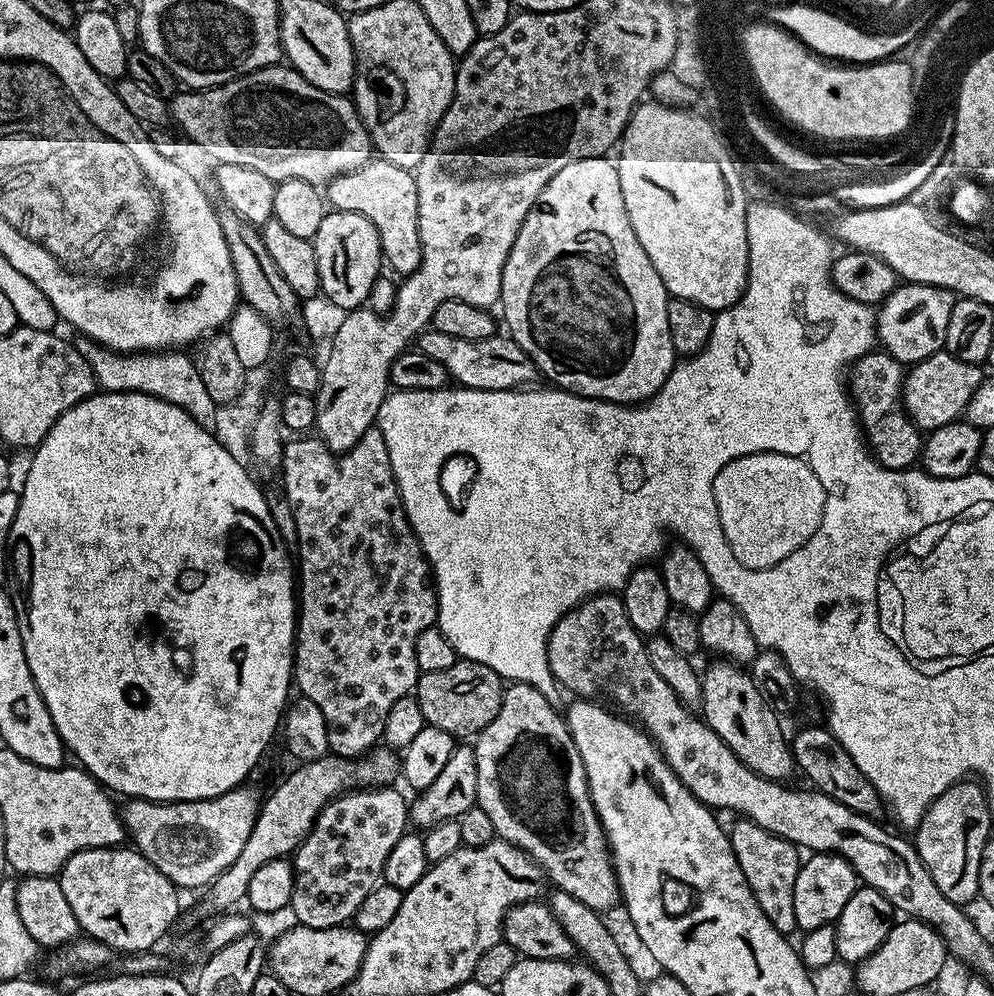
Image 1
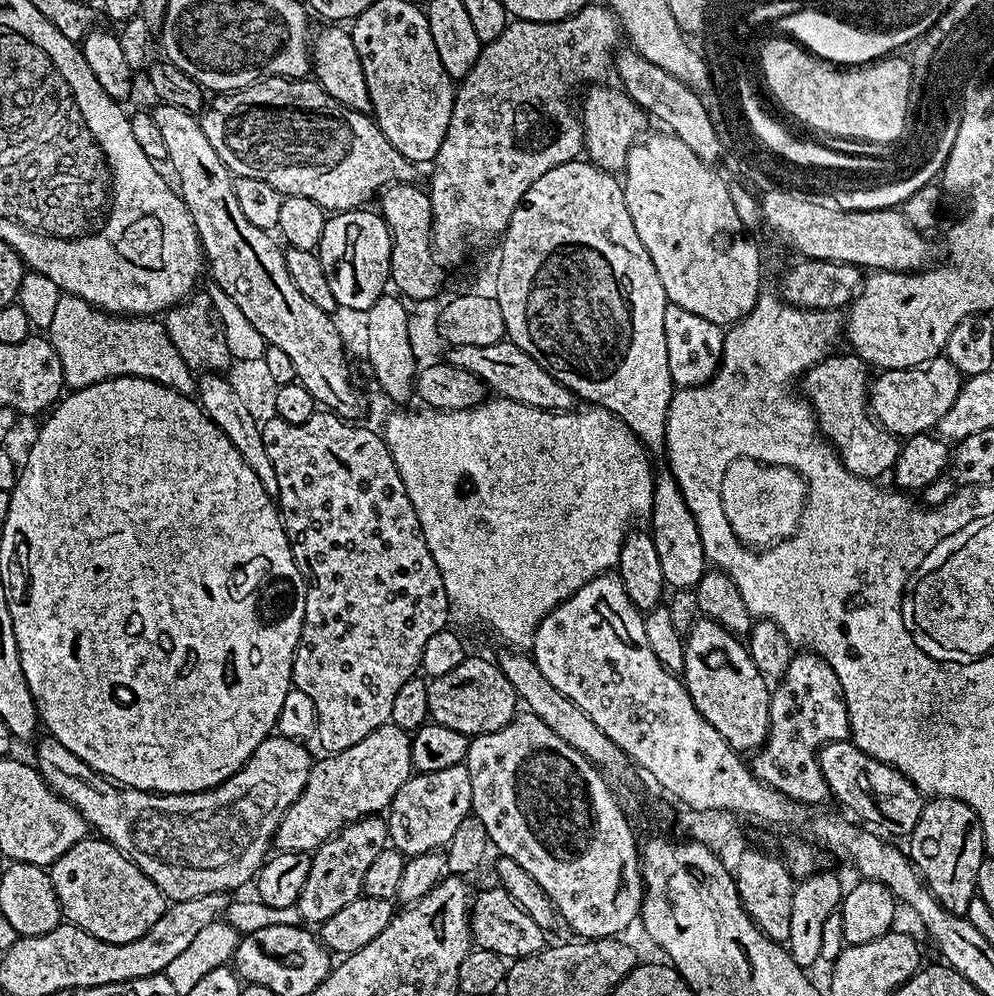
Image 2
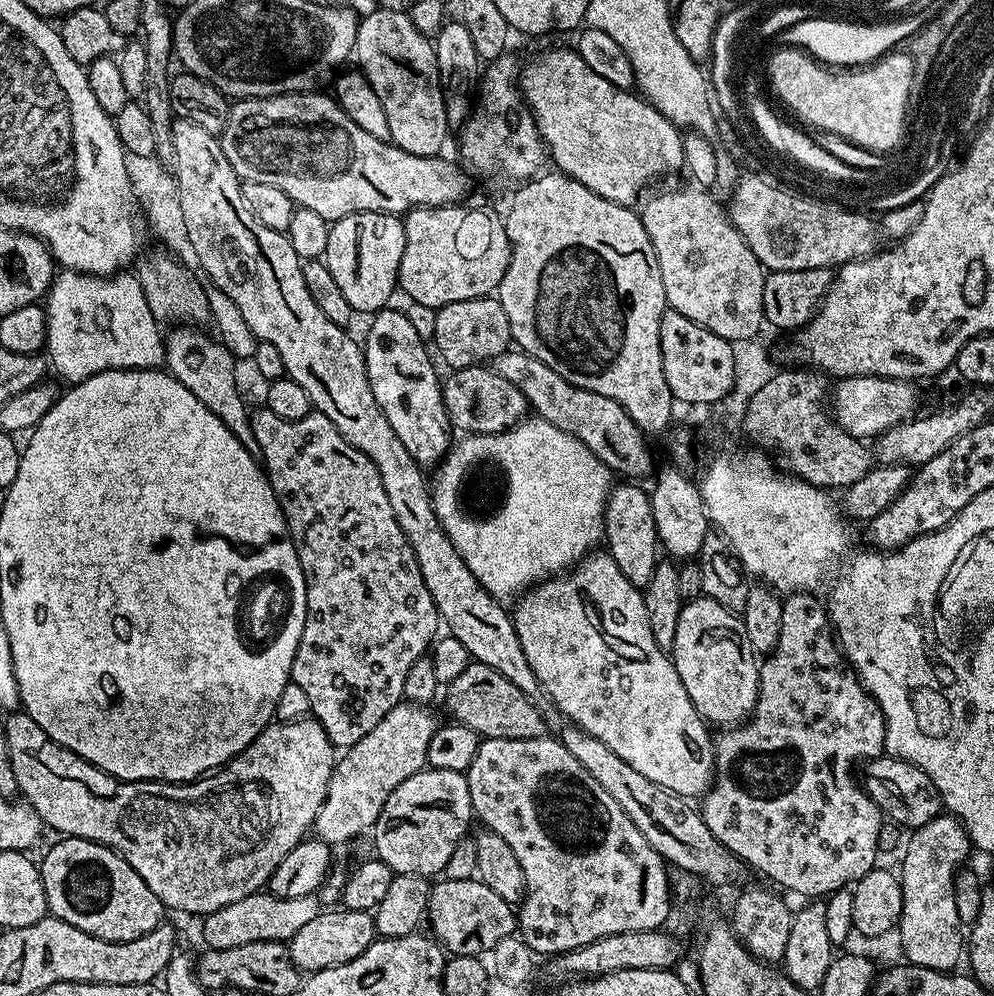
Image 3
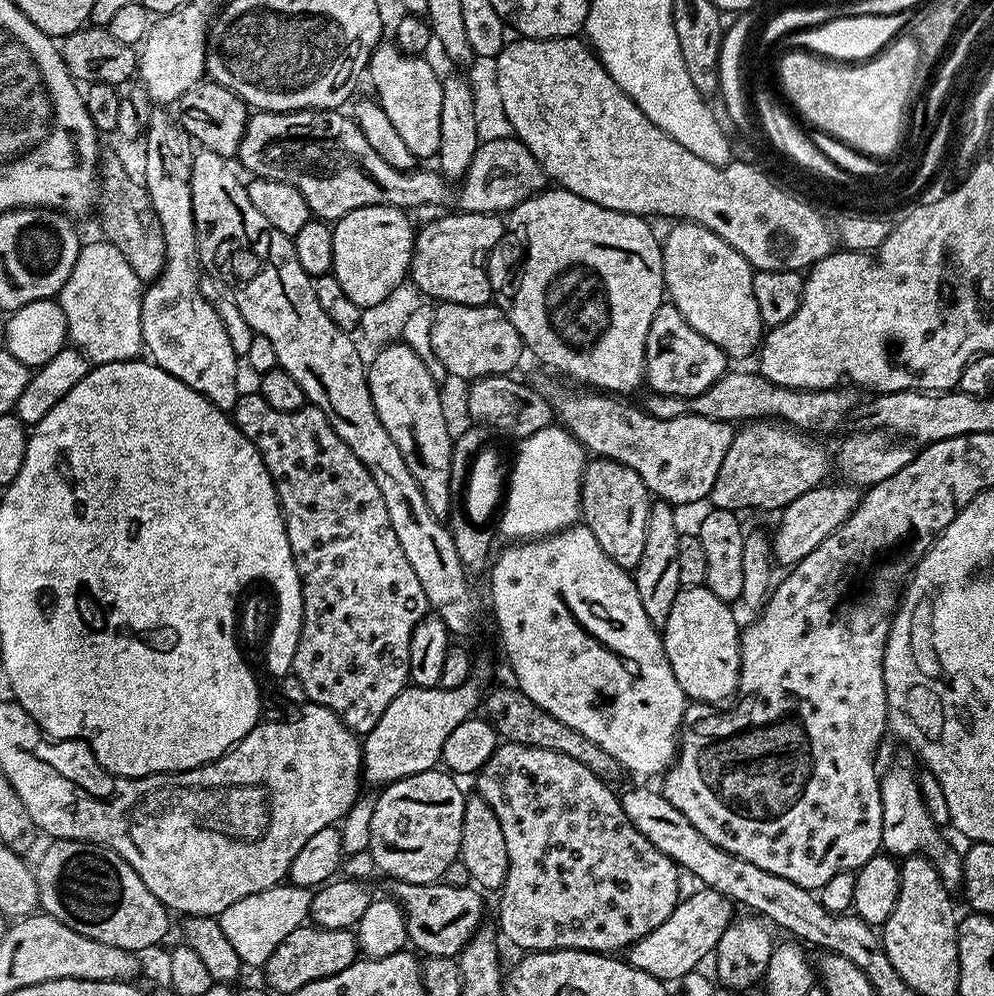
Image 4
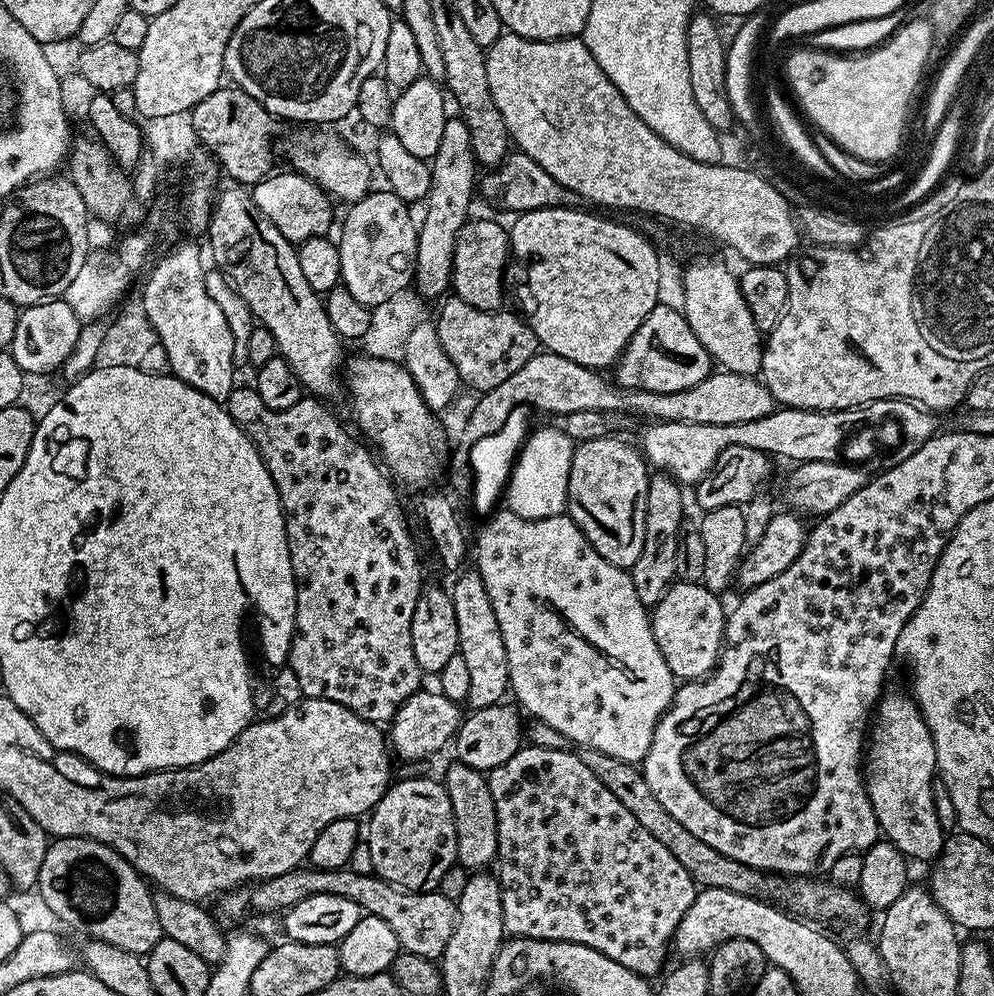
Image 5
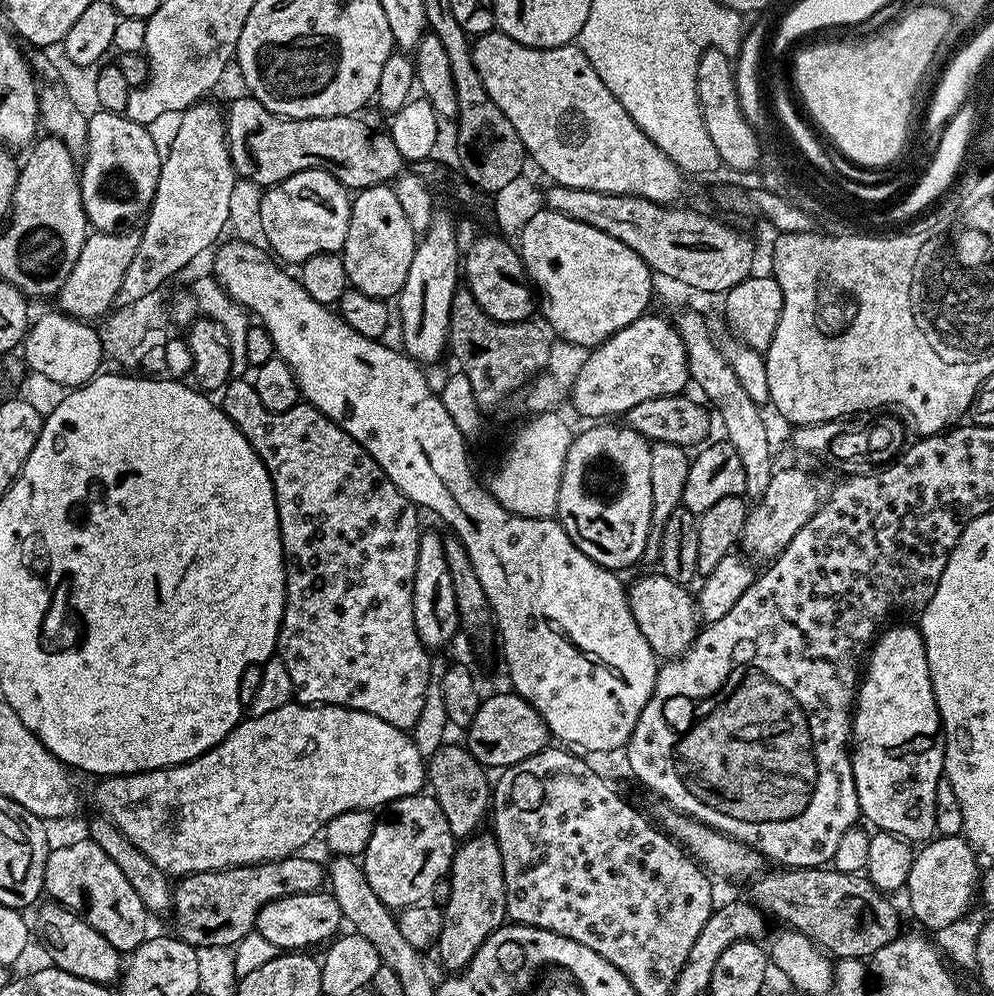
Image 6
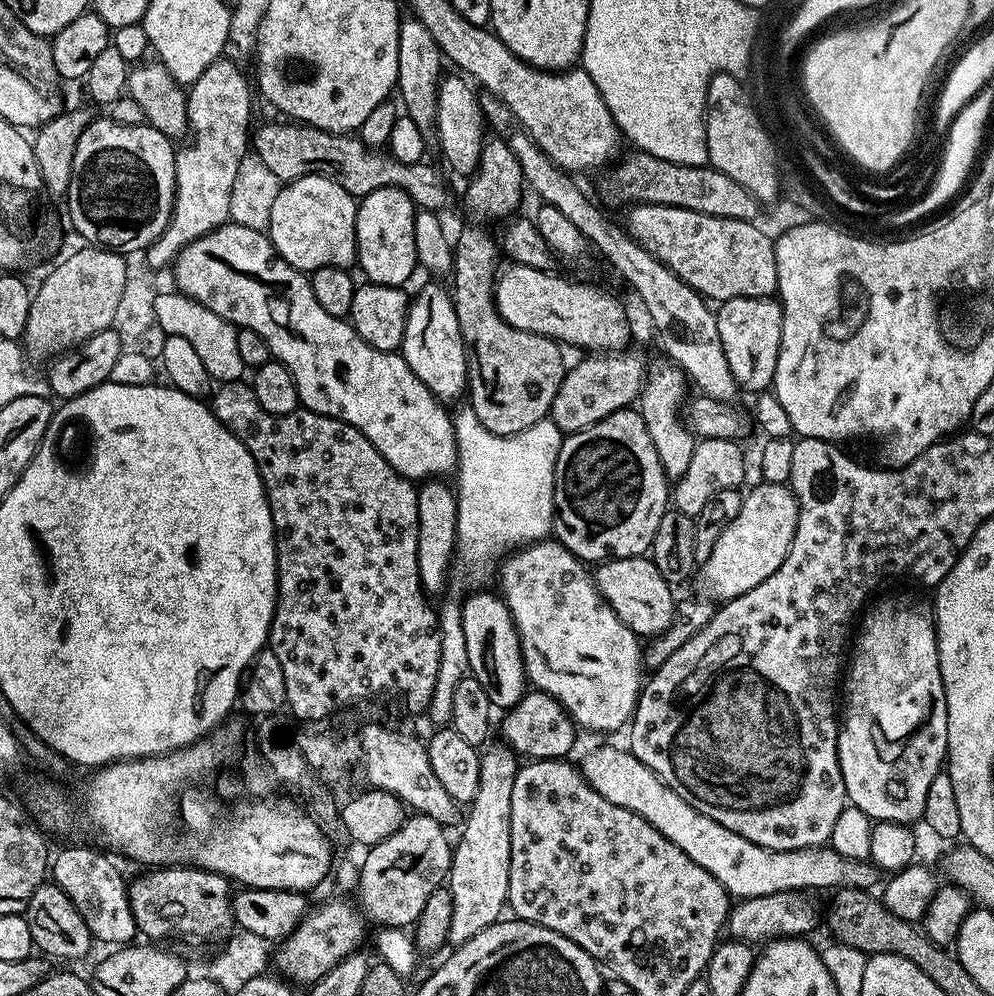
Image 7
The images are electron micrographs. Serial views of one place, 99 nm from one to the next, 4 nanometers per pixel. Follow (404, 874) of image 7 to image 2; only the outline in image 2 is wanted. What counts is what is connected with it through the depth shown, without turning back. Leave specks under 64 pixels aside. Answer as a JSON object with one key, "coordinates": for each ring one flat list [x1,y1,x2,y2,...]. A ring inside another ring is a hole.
{"coordinates":[[464,764,413,774,402,790,398,790,386,812,391,847,404,853,405,857,447,849,450,838,454,838,454,830,458,830,462,818,471,811,472,787]]}

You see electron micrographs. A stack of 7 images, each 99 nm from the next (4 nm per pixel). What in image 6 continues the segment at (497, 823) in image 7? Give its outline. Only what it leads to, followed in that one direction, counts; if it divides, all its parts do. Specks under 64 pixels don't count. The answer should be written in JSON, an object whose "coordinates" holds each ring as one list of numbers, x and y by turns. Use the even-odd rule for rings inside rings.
{"coordinates":[[477,834,469,836,453,851,450,879,452,893,443,905,444,925,442,934,436,939,435,951,440,951,440,960,455,974,465,968,478,954,478,946,490,938,494,930,505,923,506,890,502,874,502,854,496,845,495,835]]}

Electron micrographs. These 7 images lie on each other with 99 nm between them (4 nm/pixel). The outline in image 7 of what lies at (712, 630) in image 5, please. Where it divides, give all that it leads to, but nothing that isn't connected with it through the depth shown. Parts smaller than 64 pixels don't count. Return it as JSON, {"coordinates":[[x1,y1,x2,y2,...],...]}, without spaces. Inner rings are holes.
{"coordinates":[[647,555,618,558,597,563,594,568,596,589,600,596,622,618,622,622,637,638,657,636,672,621,677,601,672,600,673,585,659,576,658,570]]}

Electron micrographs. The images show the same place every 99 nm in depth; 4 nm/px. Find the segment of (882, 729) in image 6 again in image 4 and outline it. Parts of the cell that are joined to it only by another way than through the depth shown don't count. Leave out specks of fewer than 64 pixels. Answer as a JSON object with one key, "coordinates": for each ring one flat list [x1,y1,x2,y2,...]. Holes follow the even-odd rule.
{"coordinates":[[900,764,880,776,880,797,882,798,882,848,885,853,896,858,925,856,940,871,949,894,956,894,964,887,964,864,961,853,955,852,944,841,941,829,930,818,926,802,920,793,917,773,911,772,906,765]]}

